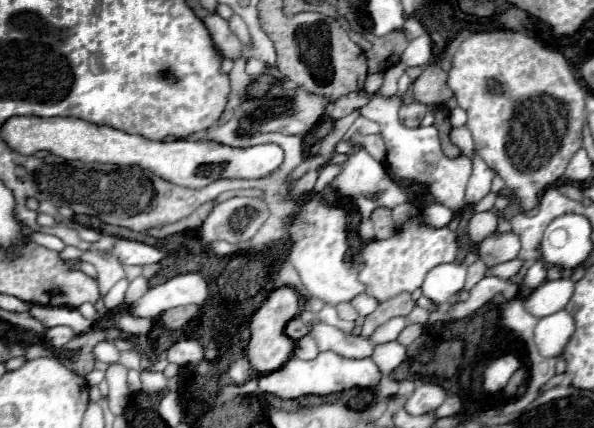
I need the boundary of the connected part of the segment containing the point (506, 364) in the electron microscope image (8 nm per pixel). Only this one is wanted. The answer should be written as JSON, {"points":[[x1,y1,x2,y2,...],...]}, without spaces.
{"points":[[505,354,505,356,491,360,483,374,485,392,489,392,489,394,501,392,517,368,519,368,519,360,513,354]]}

